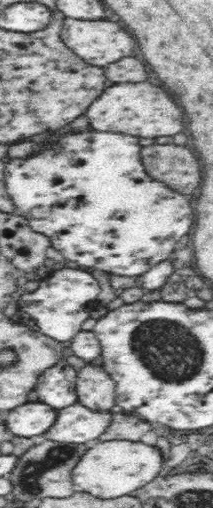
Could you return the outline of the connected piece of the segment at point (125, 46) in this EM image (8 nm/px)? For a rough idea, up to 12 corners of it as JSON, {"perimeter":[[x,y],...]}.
{"perimeter":[[66,18],[62,42],[92,66],[134,56],[116,22]]}

